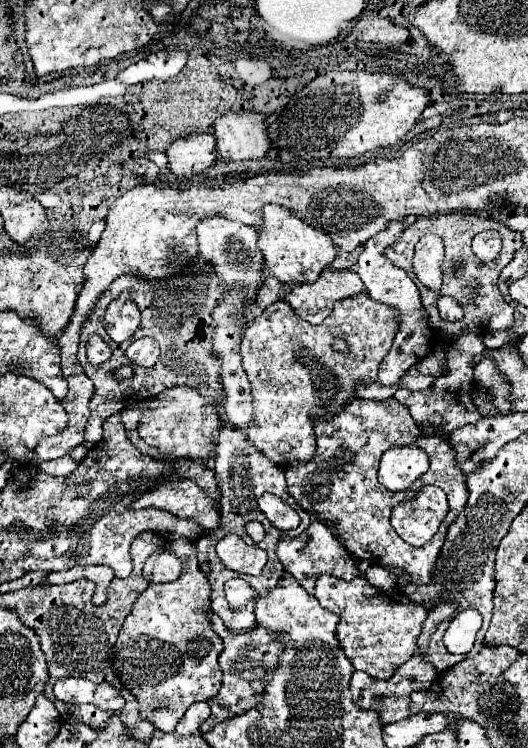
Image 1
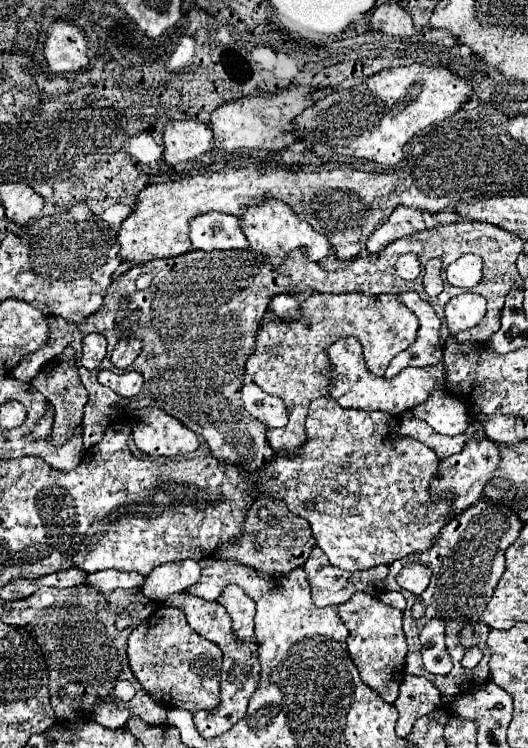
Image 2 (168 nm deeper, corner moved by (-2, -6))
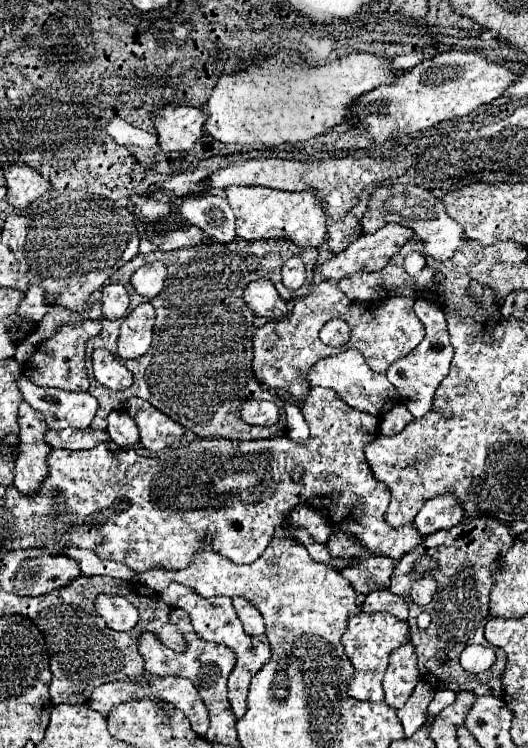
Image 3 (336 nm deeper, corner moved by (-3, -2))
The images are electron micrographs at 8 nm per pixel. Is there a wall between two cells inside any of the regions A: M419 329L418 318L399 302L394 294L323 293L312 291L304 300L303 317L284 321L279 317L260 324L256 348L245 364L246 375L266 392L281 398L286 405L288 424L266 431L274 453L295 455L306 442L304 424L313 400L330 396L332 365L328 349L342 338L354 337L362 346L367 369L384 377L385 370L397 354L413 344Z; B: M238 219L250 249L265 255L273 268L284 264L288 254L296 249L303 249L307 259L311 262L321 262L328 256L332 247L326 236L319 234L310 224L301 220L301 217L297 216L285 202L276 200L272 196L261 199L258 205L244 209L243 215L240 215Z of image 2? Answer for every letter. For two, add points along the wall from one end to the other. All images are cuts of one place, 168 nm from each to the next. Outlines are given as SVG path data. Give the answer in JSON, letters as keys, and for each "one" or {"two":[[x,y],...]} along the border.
{"A":"one","B":"one"}

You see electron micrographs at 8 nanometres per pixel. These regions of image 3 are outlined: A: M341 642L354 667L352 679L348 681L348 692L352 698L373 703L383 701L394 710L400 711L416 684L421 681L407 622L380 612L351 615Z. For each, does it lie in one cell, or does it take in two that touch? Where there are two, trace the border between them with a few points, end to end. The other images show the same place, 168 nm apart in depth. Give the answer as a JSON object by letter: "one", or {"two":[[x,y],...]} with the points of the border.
{"A":{"two":[[408,639],[396,647],[388,656],[387,667],[381,679],[384,694],[383,701]]}}

